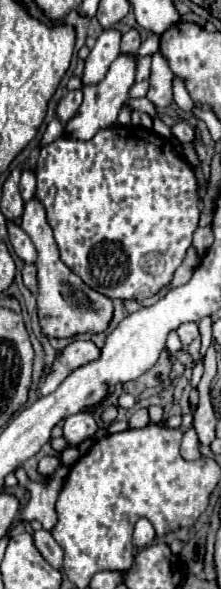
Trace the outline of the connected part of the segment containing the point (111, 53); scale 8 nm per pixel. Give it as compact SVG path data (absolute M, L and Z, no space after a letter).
M110 28L110 30L104 30L100 34L100 38L96 40L96 46L90 50L88 58L86 58L86 64L84 64L84 74L82 74L82 84L84 86L90 86L90 84L98 84L110 64L120 56L120 32Z

